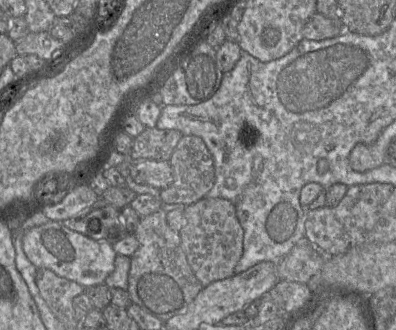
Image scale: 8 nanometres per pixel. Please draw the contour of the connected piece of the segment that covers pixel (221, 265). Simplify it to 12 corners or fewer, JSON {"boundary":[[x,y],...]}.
{"boundary":[[235,205],[186,206],[182,248],[202,286],[234,275],[244,238]]}

